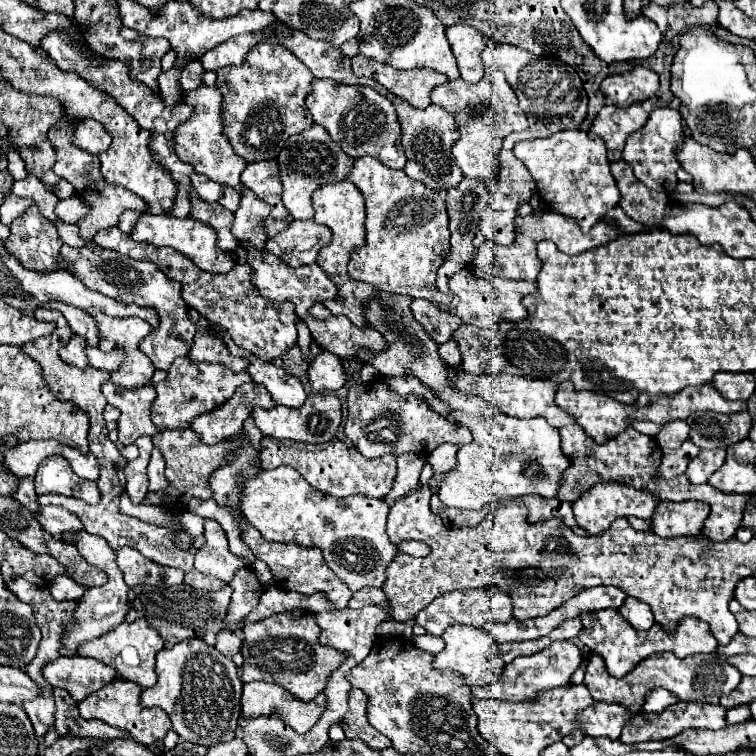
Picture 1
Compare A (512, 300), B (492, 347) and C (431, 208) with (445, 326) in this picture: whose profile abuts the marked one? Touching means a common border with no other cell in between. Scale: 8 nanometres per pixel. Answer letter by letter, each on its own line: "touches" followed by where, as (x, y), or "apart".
A: touches (456, 317)
B: touches (455, 329)
C: touches (426, 299)

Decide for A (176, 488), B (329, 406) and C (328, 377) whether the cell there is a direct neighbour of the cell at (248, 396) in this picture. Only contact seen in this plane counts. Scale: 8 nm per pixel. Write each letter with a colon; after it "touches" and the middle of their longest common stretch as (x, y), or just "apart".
A: touches (202, 440)
B: touches (261, 408)
C: apart

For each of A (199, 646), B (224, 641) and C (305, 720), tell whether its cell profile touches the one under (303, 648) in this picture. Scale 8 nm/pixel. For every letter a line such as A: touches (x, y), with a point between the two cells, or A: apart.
A: touches (239, 676)
B: touches (242, 642)
C: touches (284, 688)

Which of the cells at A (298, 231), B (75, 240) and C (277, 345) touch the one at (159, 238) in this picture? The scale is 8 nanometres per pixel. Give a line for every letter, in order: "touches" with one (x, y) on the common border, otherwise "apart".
A: apart
B: apart
C: touches (181, 254)

